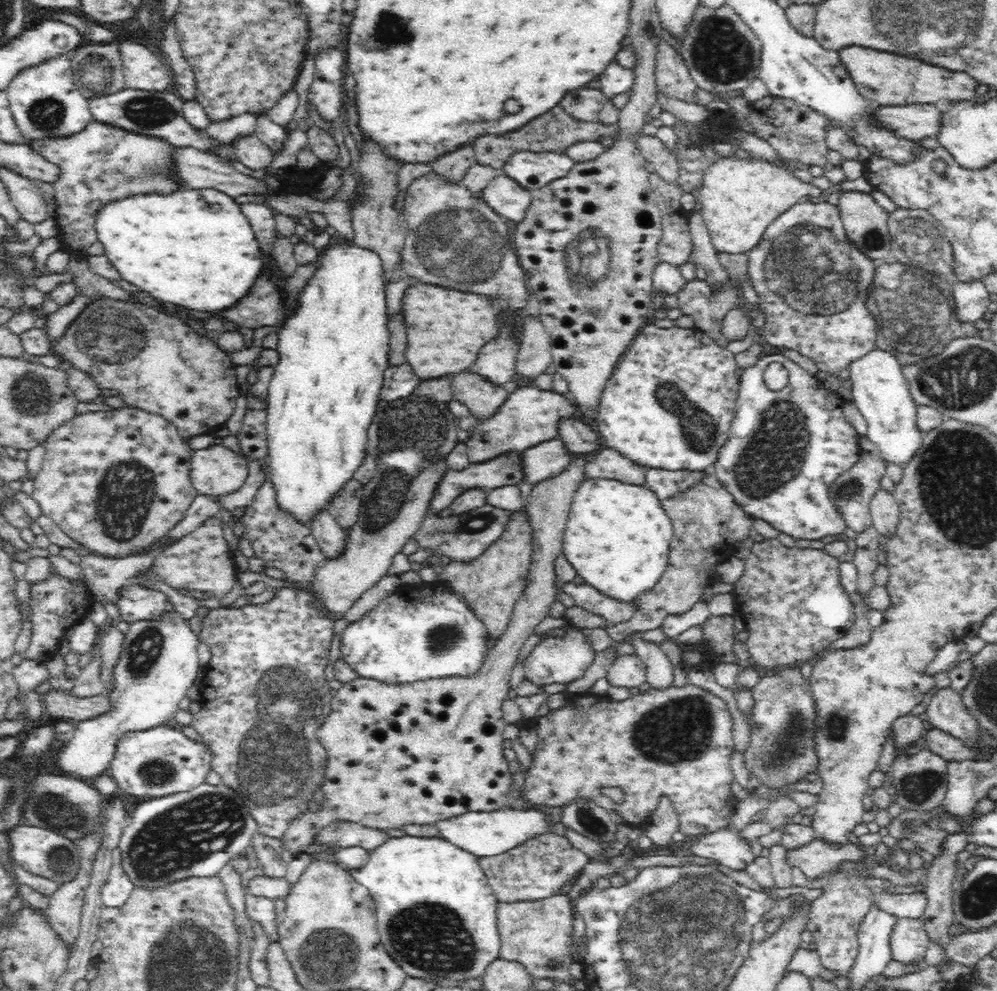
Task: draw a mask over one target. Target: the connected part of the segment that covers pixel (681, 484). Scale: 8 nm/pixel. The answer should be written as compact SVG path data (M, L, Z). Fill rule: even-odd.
M652 468L646 472L645 484L663 500L672 498L684 488L692 486L700 476L700 471L663 471Z

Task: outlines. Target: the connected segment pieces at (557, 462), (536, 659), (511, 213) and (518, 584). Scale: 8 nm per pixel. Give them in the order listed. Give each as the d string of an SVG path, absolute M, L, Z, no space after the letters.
M558 438L527 448L520 453L522 480L538 484L558 474L568 464L570 450Z
M569 627L562 637L545 636L526 656L522 664L526 678L538 687L550 684L567 686L570 682L579 680L580 677L584 676L588 668L591 668L592 664L596 662L596 656L597 652L592 649L584 635L575 630L574 627Z
M505 175L496 176L484 188L482 197L500 217L513 224L526 220L532 206L530 191Z
M516 511L508 516L508 522L504 524L504 532L500 538L497 538L482 555L468 563L450 561L437 576L436 583L441 583L448 588L448 591L460 595L476 618L484 623L487 636L499 638L510 622L520 592L524 590L532 551L532 535L525 511Z

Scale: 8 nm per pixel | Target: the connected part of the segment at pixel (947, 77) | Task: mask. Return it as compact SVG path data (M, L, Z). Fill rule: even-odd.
M848 46L838 50L838 57L840 62L848 71L849 78L853 80L856 90L866 100L871 103L882 105L906 105L906 104L935 104L941 98L944 100L973 100L980 94L976 92L976 80L972 80L968 74L964 72L954 72L951 70L944 70L944 68L936 68L936 66L928 66L921 60L912 60L911 58L904 58L899 54L892 52L878 51L873 48L864 48L862 46Z

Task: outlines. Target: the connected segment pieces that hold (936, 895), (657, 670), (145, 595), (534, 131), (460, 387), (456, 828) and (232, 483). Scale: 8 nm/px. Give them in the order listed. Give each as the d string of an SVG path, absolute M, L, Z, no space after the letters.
M966 831L959 834L947 833L944 842L940 844L938 856L934 856L934 860L932 860L931 867L927 873L926 886L923 890L926 895L927 904L924 914L920 918L924 921L929 939L942 946L947 946L947 943L950 941L948 936L948 926L955 920L952 880L954 880L957 872L956 862L958 860L958 852L962 852L962 850L966 848L968 838L969 834L966 833Z
M640 632L628 635L628 643L634 646L636 655L647 667L647 682L652 688L665 689L673 684L673 665L662 652L658 643L652 643L641 636Z
M140 584L120 586L116 592L115 605L119 608L120 618L127 623L148 620L149 617L160 616L162 612L174 609L164 593L146 589Z
M560 105L548 110L540 116L536 116L524 126L510 132L502 134L487 134L476 136L473 140L473 147L475 150L476 160L480 164L492 166L494 168L502 169L506 159L515 152L530 151L530 152L544 152L557 151L562 152L563 149L572 146L576 142L599 141L601 137L614 137L614 125L604 125L604 123L586 122L575 119L569 115Z
M460 372L452 376L452 398L460 401L478 421L492 416L509 395L500 384L496 384L481 374Z
M521 802L513 803L510 809L502 809L496 812L466 812L451 819L440 820L435 825L440 832L439 837L455 844L458 848L467 850L477 857L496 857L502 852L522 844L524 840L540 834L540 832L550 831L551 823L560 822L561 816L545 815Z
M221 444L193 451L190 461L189 477L198 495L217 498L236 492L249 474L247 458Z

